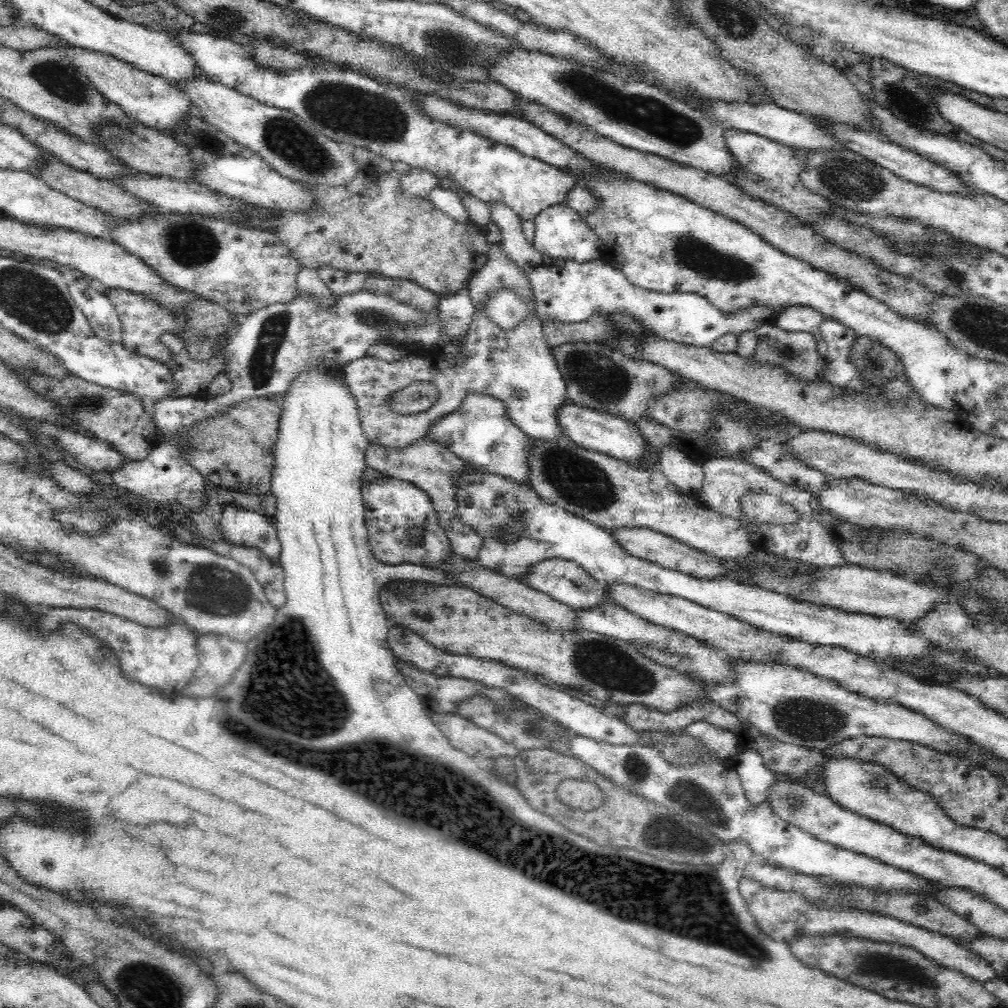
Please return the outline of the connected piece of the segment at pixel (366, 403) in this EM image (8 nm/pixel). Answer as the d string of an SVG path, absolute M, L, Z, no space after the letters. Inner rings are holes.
M498 242L489 245L488 258L485 266L470 280L469 295L472 307L477 311L472 313L473 319L460 342L462 354L458 354L458 358L444 356L441 349L436 347L425 350L414 348L408 350L408 356L393 362L365 355L344 367L345 379L357 402L361 428L371 444L388 449L404 449L417 441L430 440L431 425L442 416L458 410L466 401L468 393L500 399L504 408L507 408L508 419L532 440L552 441L564 436L556 421L555 411L560 404L565 405L568 401L566 385L556 367L551 347L545 341L540 320L536 319L536 315L530 315L514 328L504 331L480 309L480 302L496 288L511 288L521 298L530 296L528 280L524 272L504 255ZM418 382L432 383L437 388L436 402L430 408L414 414L392 411L393 394Z

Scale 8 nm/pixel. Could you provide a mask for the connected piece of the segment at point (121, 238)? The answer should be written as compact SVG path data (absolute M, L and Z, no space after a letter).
M148 212L136 220L125 216L108 216L111 220L110 241L126 249L128 253L140 257L151 269L154 269L168 284L179 289L196 293L228 309L236 316L256 312L268 304L290 302L298 296L297 278L300 264L292 256L290 249L278 238L276 232L261 232L238 226L234 222L211 218L200 214L178 214L176 212Z

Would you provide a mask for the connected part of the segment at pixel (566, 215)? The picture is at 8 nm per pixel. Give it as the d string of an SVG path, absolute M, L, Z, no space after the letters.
M562 202L544 209L534 220L535 241L532 246L542 254L553 259L566 259L584 264L601 258L601 242L590 227L584 223L583 216Z

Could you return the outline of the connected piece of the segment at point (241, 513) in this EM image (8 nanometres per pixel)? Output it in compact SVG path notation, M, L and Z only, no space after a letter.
M225 503L222 508L219 528L224 542L227 539L238 547L259 548L272 563L279 561L281 544L271 517L239 505Z

